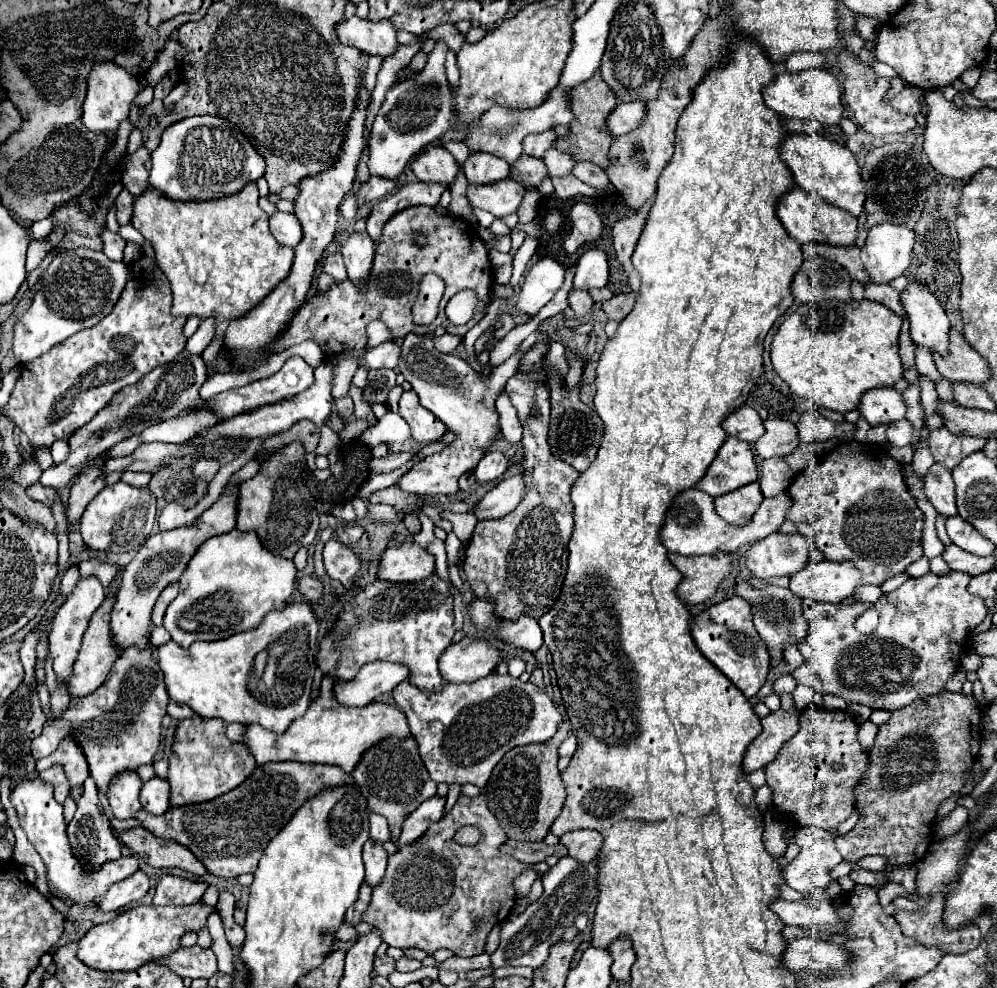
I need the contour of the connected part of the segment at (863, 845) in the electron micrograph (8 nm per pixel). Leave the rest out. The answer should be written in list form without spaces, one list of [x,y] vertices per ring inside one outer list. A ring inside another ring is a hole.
[[[942,690],[894,710],[890,720],[880,726],[870,748],[870,764],[854,788],[854,806],[860,818],[852,832],[834,840],[840,856],[852,864],[850,878],[856,884],[882,888],[888,882],[886,870],[890,866],[914,864],[924,858],[934,840],[934,818],[940,802],[960,792],[978,758],[980,716],[972,694]],[[868,854],[884,856],[886,868],[880,872],[862,870],[858,860]]]

